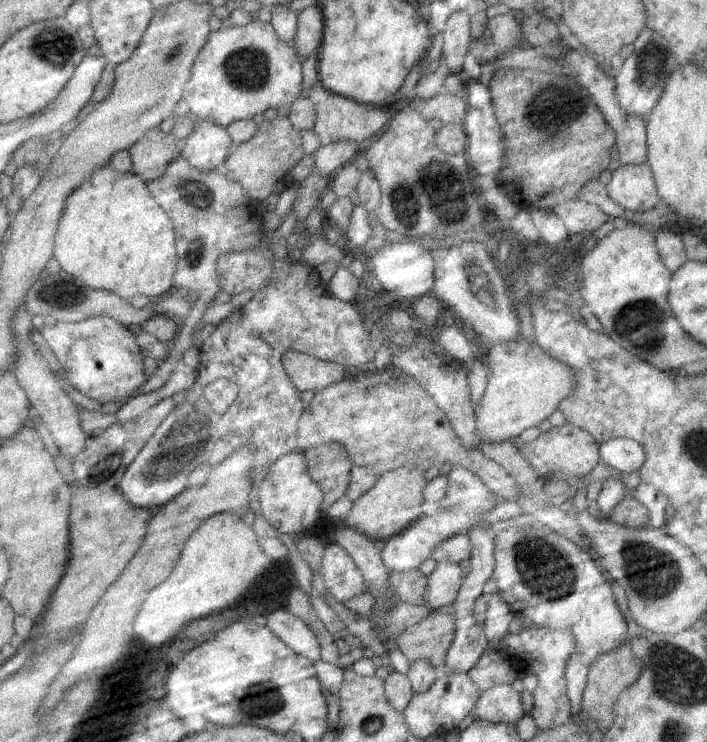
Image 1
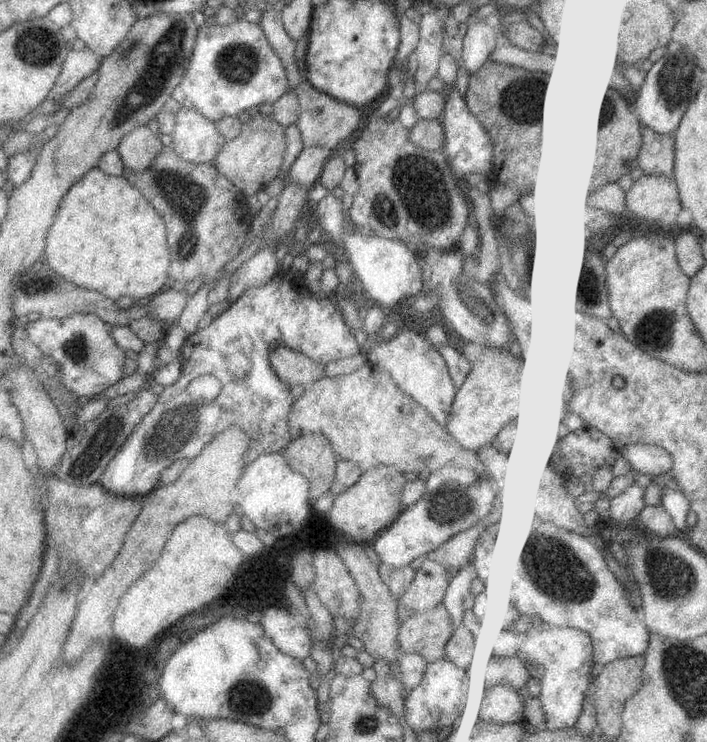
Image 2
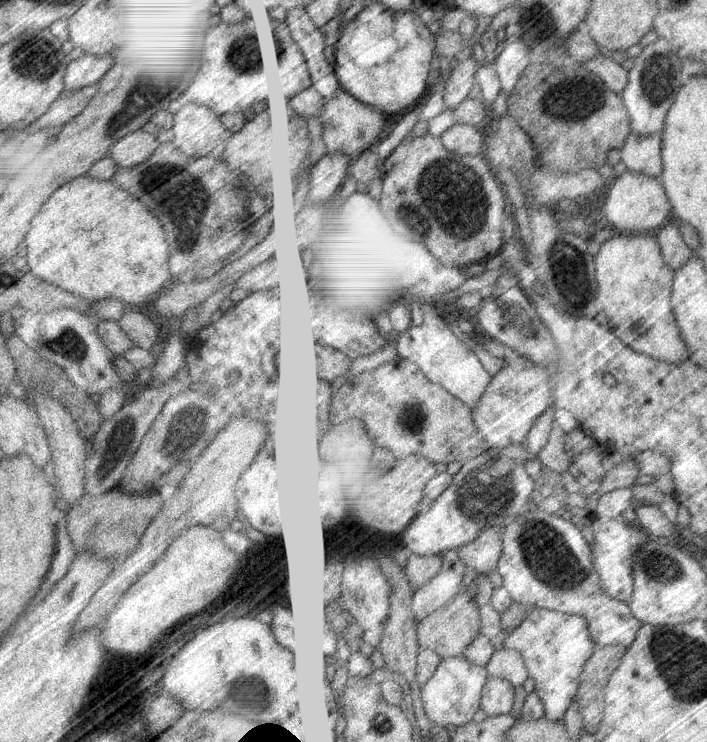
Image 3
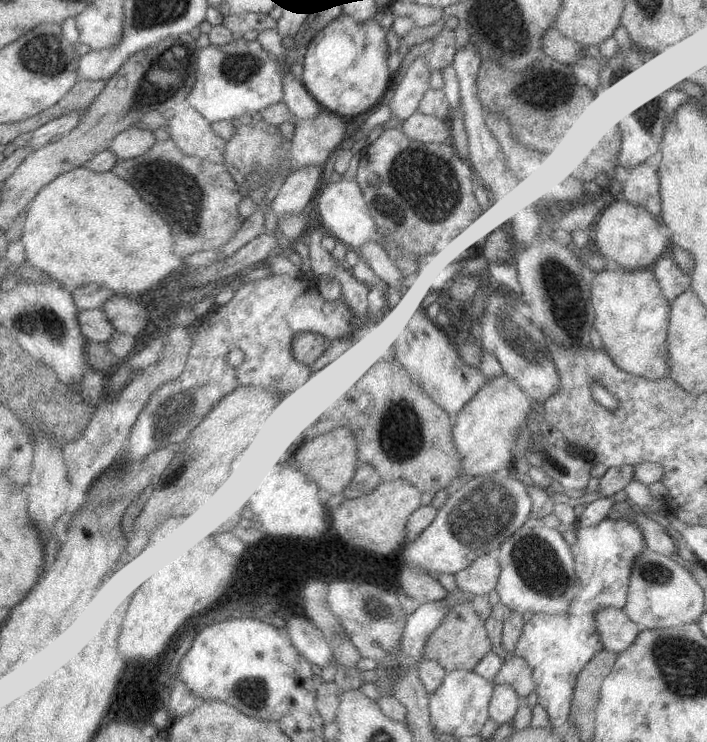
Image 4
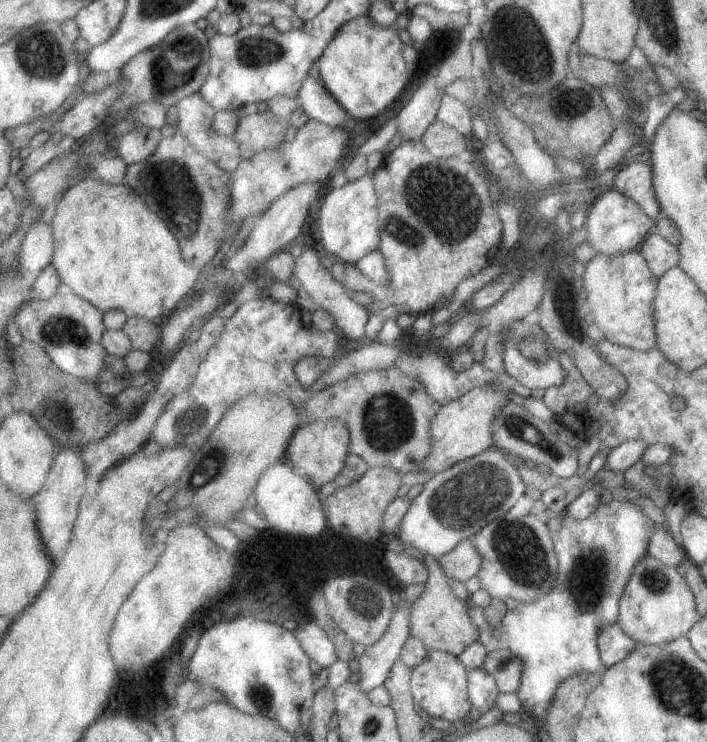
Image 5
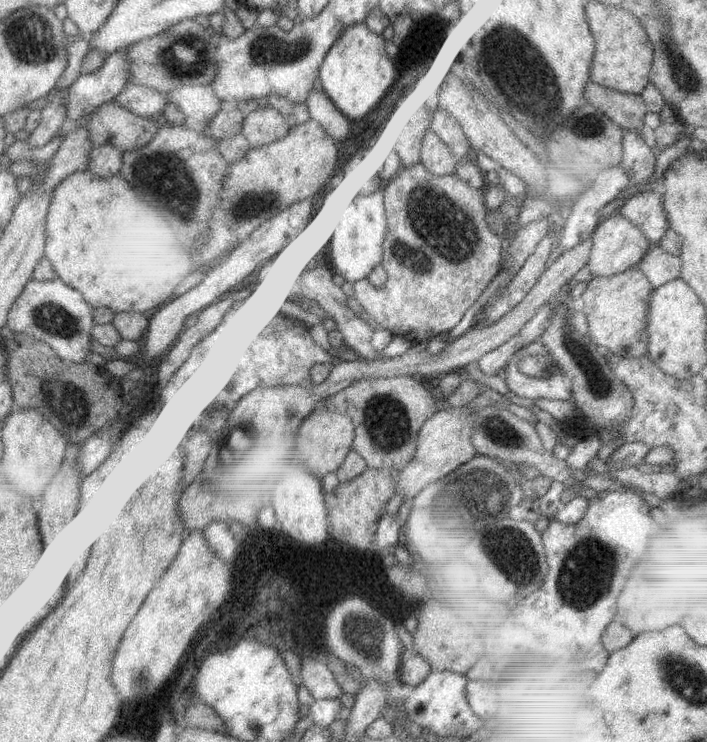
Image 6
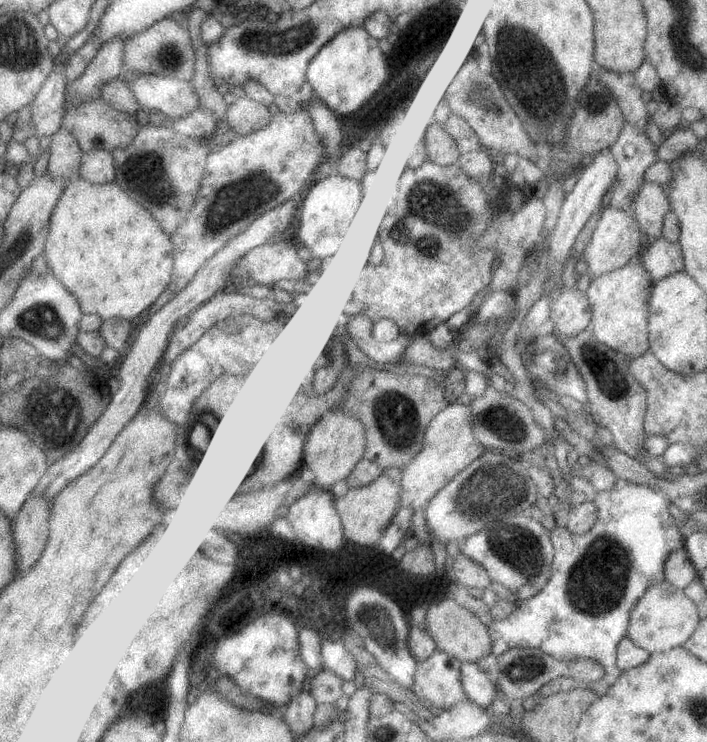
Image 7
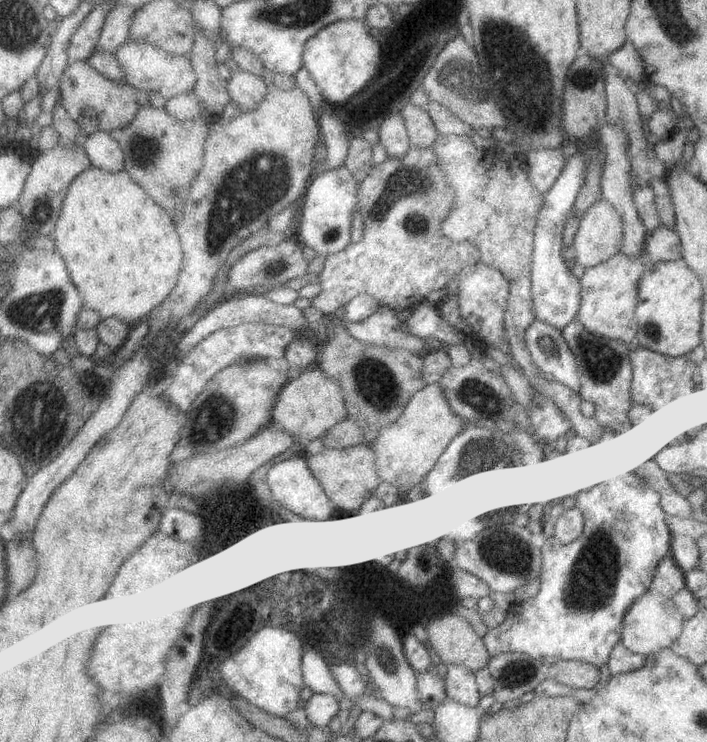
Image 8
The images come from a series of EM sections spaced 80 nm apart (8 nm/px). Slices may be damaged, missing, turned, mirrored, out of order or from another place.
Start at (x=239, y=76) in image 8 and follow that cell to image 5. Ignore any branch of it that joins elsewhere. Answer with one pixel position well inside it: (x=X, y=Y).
(x=257, y=132)

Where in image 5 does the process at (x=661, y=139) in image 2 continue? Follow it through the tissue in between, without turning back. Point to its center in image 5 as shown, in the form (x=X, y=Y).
(x=634, y=180)

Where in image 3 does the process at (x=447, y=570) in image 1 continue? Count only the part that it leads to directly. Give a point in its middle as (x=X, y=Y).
(x=448, y=582)

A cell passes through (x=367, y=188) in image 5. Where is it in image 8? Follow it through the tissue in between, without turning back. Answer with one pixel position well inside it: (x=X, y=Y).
(x=327, y=220)

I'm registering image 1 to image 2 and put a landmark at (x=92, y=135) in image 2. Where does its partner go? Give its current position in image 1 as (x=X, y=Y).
(x=104, y=137)

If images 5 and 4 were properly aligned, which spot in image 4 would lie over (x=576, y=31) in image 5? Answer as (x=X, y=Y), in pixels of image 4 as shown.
(x=558, y=16)

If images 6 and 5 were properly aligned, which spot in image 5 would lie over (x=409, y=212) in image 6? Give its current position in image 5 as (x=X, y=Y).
(x=405, y=193)

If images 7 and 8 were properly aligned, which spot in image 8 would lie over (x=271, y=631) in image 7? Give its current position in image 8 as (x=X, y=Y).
(x=273, y=649)

